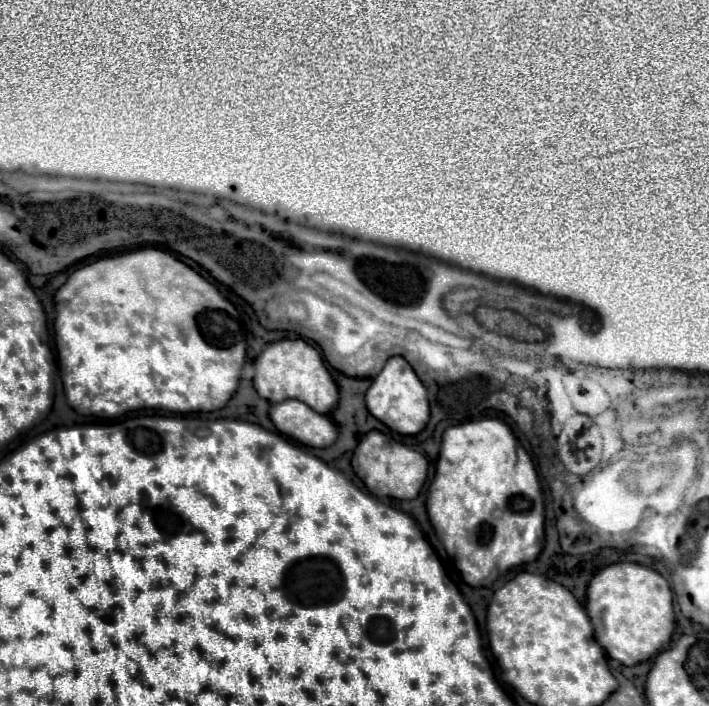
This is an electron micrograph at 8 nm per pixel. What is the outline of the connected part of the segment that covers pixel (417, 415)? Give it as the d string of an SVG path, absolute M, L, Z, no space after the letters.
M392 356L382 372L372 380L368 392L366 392L366 406L374 418L384 422L390 430L412 436L426 428L430 418L430 404L428 404L428 392L420 378L414 374L410 364L402 356Z

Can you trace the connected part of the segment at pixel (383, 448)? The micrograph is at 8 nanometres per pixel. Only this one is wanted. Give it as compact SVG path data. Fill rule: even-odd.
M372 430L366 434L364 440L354 450L352 460L356 476L366 484L366 488L378 496L378 498L398 498L398 500L412 500L418 496L420 488L424 486L426 474L428 474L428 462L422 454L416 450L394 442L384 440L384 434L378 430Z

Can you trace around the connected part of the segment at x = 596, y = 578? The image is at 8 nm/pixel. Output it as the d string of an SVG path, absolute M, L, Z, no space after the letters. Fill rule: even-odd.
M618 562L598 570L588 582L586 612L594 626L596 642L624 666L650 660L671 641L674 632L672 590L664 576L636 562ZM670 614L670 630L668 630Z

